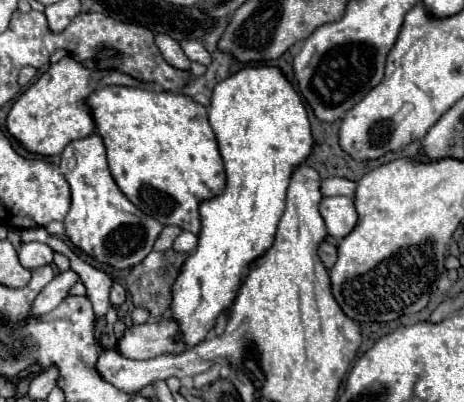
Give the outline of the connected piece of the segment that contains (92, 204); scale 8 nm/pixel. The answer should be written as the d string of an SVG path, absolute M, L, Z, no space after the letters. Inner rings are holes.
M93 133L89 137L71 141L61 153L61 175L71 187L71 209L65 217L65 233L83 253L95 257L101 263L117 269L133 267L145 259L153 249L163 225L143 211L139 211L117 187L109 167L103 139Z

